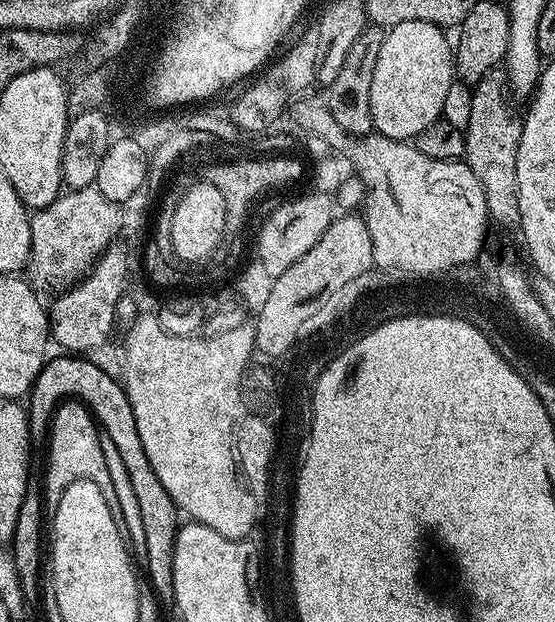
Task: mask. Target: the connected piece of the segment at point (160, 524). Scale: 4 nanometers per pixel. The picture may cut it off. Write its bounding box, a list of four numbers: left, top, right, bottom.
[25,356,181,602]

